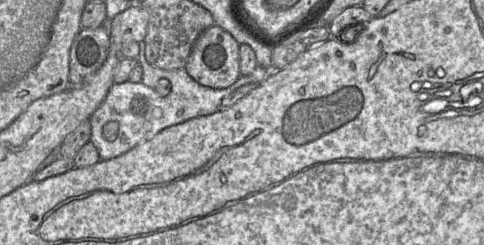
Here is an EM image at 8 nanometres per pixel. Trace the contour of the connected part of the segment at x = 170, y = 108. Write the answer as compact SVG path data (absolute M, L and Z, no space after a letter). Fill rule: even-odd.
M145 41L139 42L139 46L140 52L136 61L143 70L142 82L132 83L128 80L114 83L105 100L90 117L90 142L96 147L101 160L122 156L166 128L219 111L225 97L242 86L260 84L272 71L257 66L250 75L241 75L231 86L214 89L196 82L185 69L163 70L152 66L146 60ZM162 78L171 83L168 96L161 96L154 89Z

